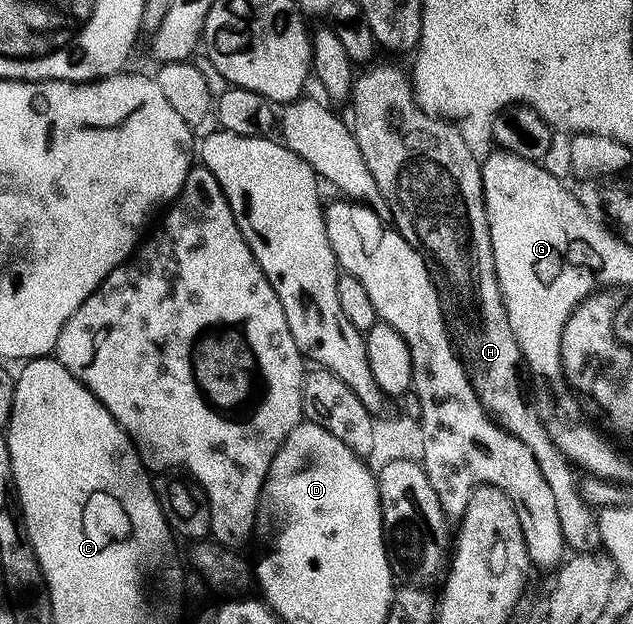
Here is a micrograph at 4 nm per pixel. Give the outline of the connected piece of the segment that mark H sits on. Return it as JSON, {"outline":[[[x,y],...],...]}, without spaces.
{"outline":[[[377,64],[364,68],[364,73],[360,72],[354,78],[349,106],[351,105],[352,111],[355,112],[353,132],[357,147],[361,147],[361,155],[369,167],[369,175],[373,175],[373,180],[377,182],[377,191],[381,191],[389,207],[390,224],[404,239],[414,245],[425,259],[427,270],[430,271],[435,286],[439,288],[443,317],[451,330],[455,351],[459,354],[459,361],[465,367],[467,378],[481,407],[499,426],[509,431],[509,435],[521,439],[521,443],[525,443],[525,447],[533,451],[533,459],[537,459],[537,467],[541,467],[541,475],[545,475],[545,483],[549,483],[549,491],[553,491],[553,503],[557,503],[564,546],[575,553],[594,553],[600,548],[601,539],[596,510],[579,494],[580,482],[577,476],[575,477],[576,470],[549,439],[532,398],[525,388],[517,339],[513,335],[513,327],[509,327],[509,315],[505,311],[499,280],[495,274],[493,247],[483,202],[483,170],[480,158],[475,158],[470,143],[463,138],[463,133],[455,126],[458,124],[454,120],[426,113],[415,102],[411,78],[404,70],[402,73],[395,65]]]}

